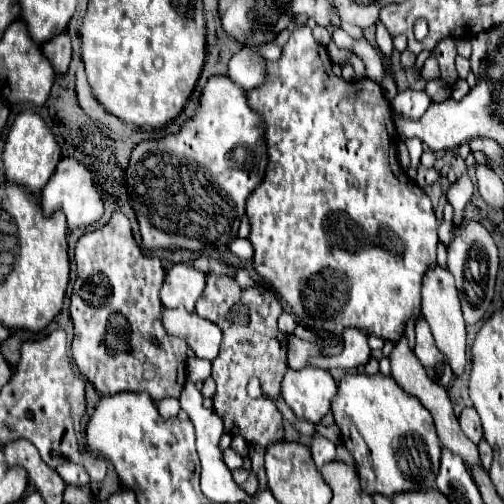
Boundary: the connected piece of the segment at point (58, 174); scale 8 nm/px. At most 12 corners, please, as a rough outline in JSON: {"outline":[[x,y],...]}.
{"outline":[[62,158],[42,190],[46,214],[58,206],[70,230],[104,212],[92,172]]}

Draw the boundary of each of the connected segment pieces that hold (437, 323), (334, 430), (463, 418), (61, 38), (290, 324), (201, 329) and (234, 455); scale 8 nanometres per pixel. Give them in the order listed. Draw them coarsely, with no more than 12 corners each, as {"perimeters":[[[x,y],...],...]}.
{"perimeters":[[[452,274],[424,276],[422,318],[454,376],[466,366],[466,326]],[[336,423],[317,424],[318,433],[335,445],[340,443],[340,430]],[[464,408],[458,422],[474,444],[484,438],[480,416]],[[68,32],[44,42],[44,56],[64,74],[72,56]],[[283,311],[278,328],[285,335],[293,333],[297,324],[296,316]],[[164,310],[168,334],[184,338],[196,358],[214,360],[222,332],[216,324]],[[224,450],[224,462],[230,470],[242,466],[242,456],[236,450]]]}

